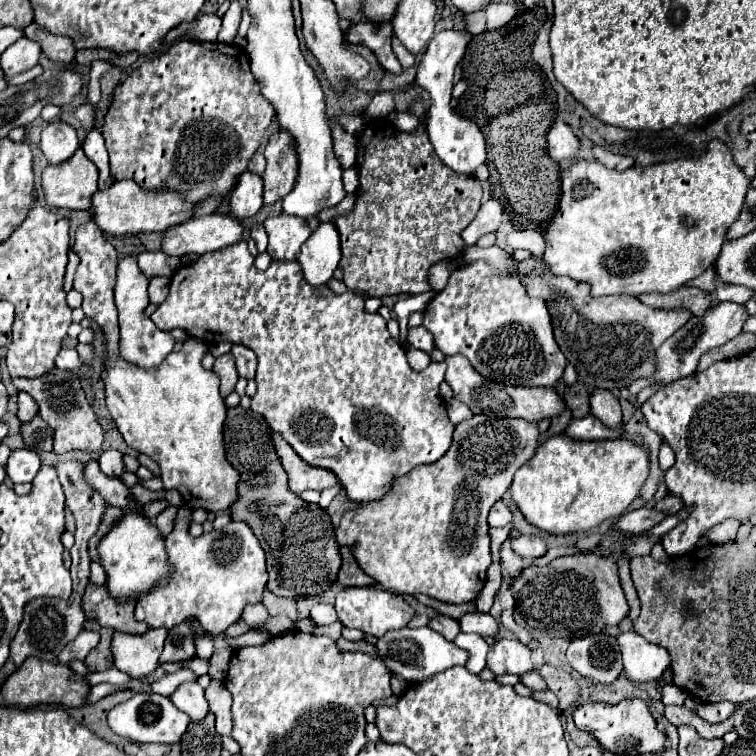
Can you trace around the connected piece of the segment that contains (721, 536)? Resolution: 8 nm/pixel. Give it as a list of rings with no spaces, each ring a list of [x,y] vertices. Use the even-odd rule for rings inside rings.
[[[727,518],[719,524],[715,524],[713,528],[707,530],[707,540],[713,542],[713,544],[725,544],[725,542],[733,542],[735,540],[735,534],[737,534],[737,528],[739,528],[739,520],[733,520],[733,518]]]

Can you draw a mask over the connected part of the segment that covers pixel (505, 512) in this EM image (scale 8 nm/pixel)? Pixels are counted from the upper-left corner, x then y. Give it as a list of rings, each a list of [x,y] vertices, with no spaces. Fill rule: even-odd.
[[[497,500],[489,512],[489,526],[505,526],[507,522],[511,522],[511,510],[501,500]]]

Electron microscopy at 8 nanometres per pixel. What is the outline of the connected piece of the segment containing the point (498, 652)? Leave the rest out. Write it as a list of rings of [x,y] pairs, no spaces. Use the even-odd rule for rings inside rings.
[[[495,640],[487,654],[487,668],[493,674],[523,674],[533,670],[531,650],[519,640]]]

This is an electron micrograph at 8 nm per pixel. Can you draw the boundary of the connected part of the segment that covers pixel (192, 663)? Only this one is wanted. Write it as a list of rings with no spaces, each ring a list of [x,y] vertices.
[[[193,656],[193,658],[185,660],[185,668],[191,670],[191,672],[195,672],[197,676],[203,676],[203,674],[209,672],[209,660],[203,660],[199,656]]]

